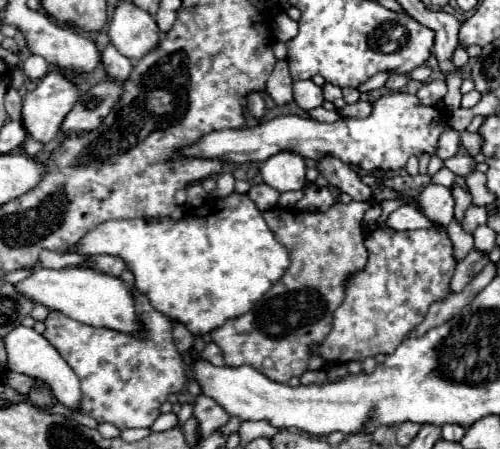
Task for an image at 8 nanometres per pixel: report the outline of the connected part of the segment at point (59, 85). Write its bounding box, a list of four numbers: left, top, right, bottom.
[23,72,79,142]

